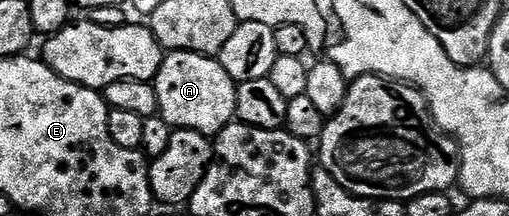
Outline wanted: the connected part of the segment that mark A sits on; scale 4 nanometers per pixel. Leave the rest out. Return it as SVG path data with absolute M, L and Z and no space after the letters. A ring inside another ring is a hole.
M175 50L162 59L162 66L154 77L153 88L158 97L158 114L172 128L195 130L207 136L217 136L236 118L236 83L209 54L193 54Z

